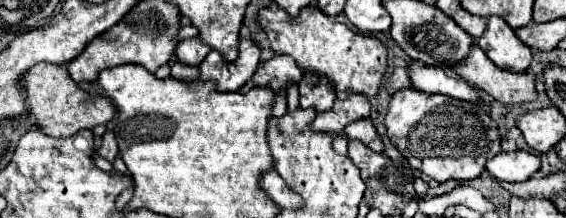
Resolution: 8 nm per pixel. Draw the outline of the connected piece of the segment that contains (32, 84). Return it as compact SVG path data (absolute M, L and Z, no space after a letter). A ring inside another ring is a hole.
M36 64L28 72L22 74L18 80L18 86L26 92L26 106L28 114L36 122L38 130L52 136L52 138L64 138L72 136L84 128L94 128L98 124L106 124L112 120L116 108L112 102L108 102L102 94L88 94L78 88L78 84L68 76L64 66L54 64ZM94 100L94 102L92 102Z

